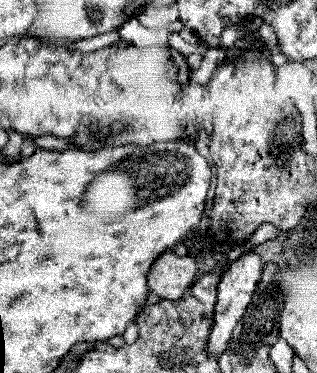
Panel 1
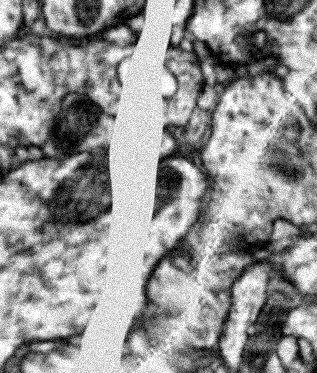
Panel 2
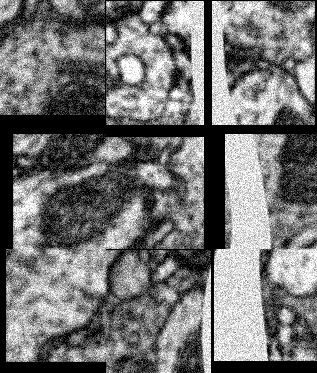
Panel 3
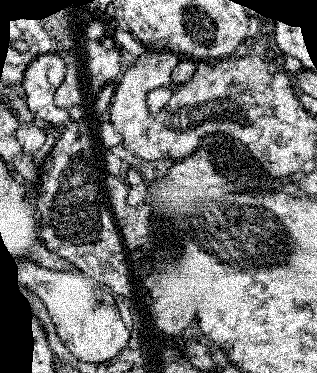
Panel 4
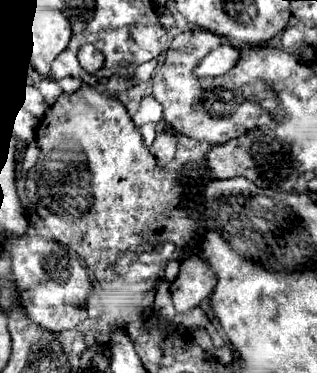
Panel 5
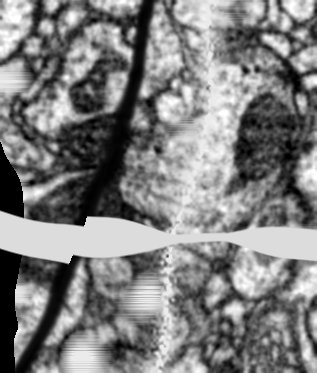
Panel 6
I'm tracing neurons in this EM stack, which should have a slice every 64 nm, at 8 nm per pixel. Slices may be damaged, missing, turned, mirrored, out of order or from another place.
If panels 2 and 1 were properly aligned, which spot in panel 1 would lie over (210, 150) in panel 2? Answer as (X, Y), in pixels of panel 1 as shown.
(212, 140)

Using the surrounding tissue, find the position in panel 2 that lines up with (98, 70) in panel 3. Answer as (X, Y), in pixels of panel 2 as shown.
(92, 81)

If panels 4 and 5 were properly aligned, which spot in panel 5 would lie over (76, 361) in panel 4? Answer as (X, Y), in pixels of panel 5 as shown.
(33, 326)

